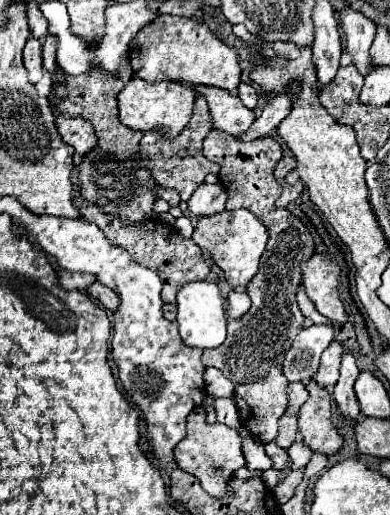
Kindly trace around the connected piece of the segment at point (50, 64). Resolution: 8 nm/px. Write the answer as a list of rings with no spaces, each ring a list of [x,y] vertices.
[[[47,35],[43,39],[43,67],[49,73],[53,73],[57,67],[57,61],[53,59],[53,35]]]

